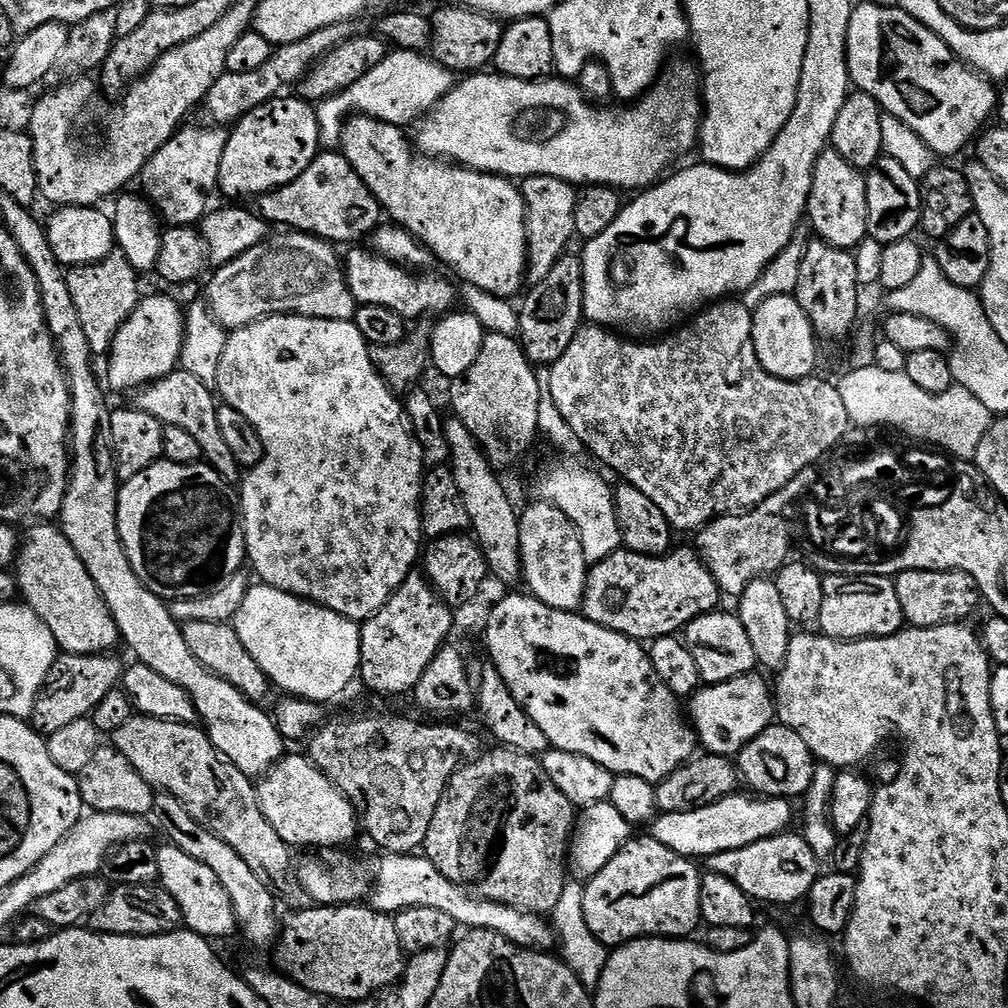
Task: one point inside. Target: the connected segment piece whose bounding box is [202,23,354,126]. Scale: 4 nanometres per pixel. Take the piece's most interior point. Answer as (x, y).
(234, 95)

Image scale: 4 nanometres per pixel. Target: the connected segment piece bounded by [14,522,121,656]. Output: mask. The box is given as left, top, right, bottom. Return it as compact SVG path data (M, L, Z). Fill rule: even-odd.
M40 522L29 527L32 529L28 532L28 540L26 536L21 543L20 551L14 561L14 575L19 595L22 597L23 603L32 608L34 614L38 614L38 618L42 618L42 622L46 622L46 626L50 626L50 634L54 634L57 649L61 653L69 656L98 656L111 653L112 647L121 643L118 626L98 590L98 586L94 586L94 578L90 578L86 566L82 566L82 558L78 558L74 546L70 546L63 531L56 526L51 528L52 526L51 523Z

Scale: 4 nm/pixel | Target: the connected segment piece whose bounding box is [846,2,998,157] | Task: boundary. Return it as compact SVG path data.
M875 2L857 3L852 9L846 46L852 84L877 100L887 115L910 126L910 130L914 130L914 134L918 134L918 138L922 138L937 157L956 156L968 143L969 147L997 111L998 92L993 81L968 67L952 53L946 42L942 42L942 38L938 38L938 34L932 32L929 25L913 18L903 7L887 8Z

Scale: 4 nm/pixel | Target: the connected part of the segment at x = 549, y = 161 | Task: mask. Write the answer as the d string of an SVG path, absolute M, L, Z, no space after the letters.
M686 60L680 64L671 66L661 71L655 84L644 93L639 100L622 112L615 112L611 106L597 106L583 95L575 83L564 78L545 78L543 80L519 80L499 74L472 74L461 79L452 92L446 96L435 110L428 113L427 117L419 121L415 129L414 144L423 155L433 158L443 158L445 161L458 164L466 168L475 168L478 172L493 172L495 176L509 178L527 178L529 176L553 176L562 178L573 186L587 186L589 184L606 184L610 188L625 190L624 188L636 188L635 190L647 190L657 183L669 171L668 167L679 158L683 152L688 152L697 147L700 138L700 126L702 123L702 76L697 65Z

